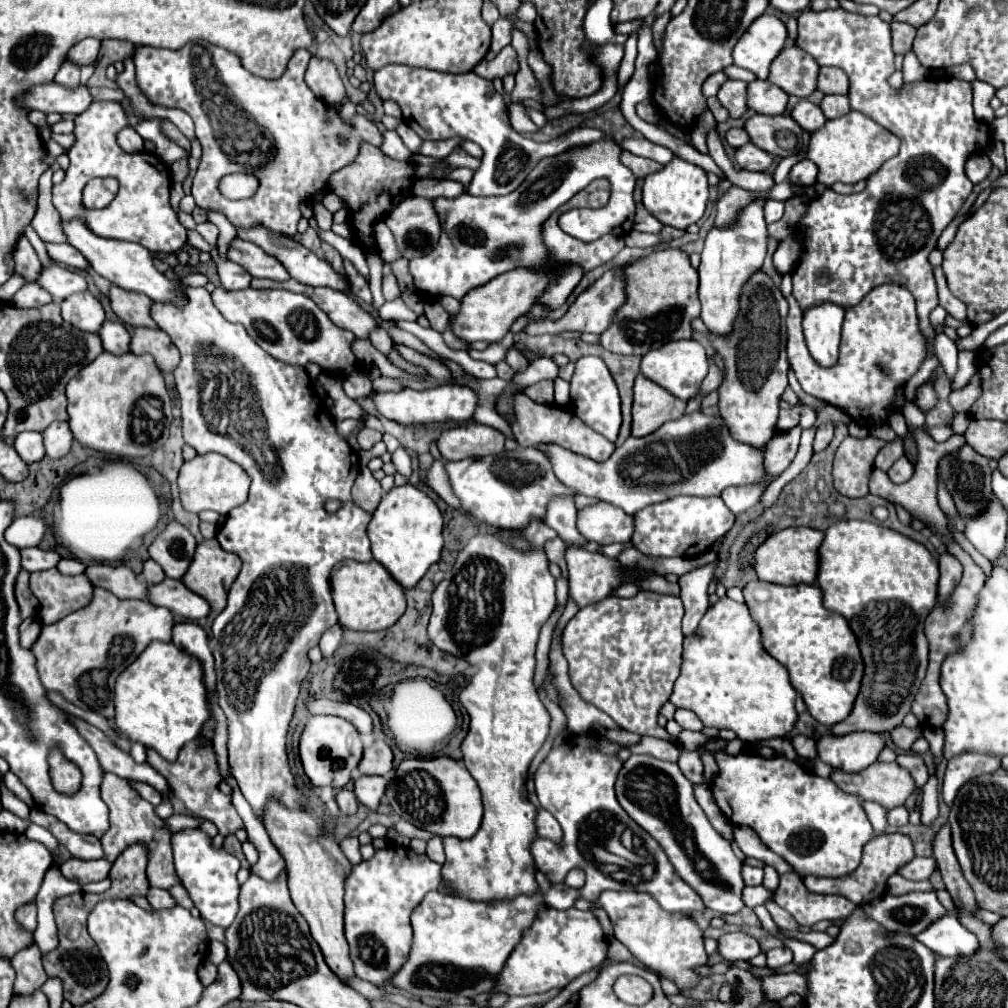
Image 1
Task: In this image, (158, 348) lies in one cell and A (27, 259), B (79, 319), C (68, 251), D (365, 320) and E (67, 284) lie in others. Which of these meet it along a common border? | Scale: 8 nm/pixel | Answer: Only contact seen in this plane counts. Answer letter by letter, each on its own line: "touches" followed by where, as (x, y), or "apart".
A: apart
B: apart
C: apart
D: apart
E: apart

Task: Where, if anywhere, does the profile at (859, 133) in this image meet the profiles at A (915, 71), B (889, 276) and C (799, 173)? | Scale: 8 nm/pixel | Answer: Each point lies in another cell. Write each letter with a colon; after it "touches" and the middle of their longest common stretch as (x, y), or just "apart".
A: apart
B: touches (887, 130)
C: touches (816, 167)

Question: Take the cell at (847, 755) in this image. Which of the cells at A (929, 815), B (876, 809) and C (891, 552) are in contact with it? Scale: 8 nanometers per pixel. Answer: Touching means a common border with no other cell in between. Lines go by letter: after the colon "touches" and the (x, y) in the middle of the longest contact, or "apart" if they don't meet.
A: apart
B: apart
C: touches (858, 731)

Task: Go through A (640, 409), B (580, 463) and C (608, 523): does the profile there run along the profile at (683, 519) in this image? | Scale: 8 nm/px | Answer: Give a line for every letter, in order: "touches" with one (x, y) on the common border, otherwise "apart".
A: apart
B: touches (676, 496)
C: touches (634, 527)

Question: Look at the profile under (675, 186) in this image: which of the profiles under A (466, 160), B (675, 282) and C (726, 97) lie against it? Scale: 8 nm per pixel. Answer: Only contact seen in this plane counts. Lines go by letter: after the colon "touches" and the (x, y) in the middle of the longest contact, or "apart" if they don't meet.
A: apart
B: apart
C: apart

